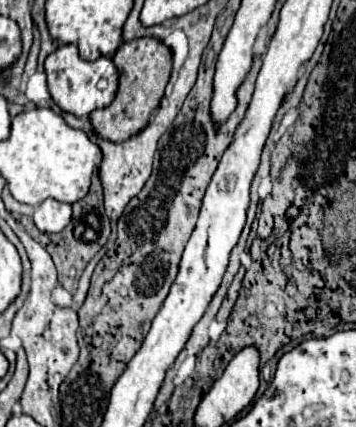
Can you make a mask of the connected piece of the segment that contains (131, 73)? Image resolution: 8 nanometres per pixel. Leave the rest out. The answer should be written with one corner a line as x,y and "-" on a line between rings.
144,36
132,42
124,42
118,48
112,62
120,72
120,88
110,106
102,110
94,110
90,114
90,122
102,138
110,142
124,142
136,132
140,132
148,124
154,110
160,106
164,88
172,72
172,50
166,44
162,44
158,38

